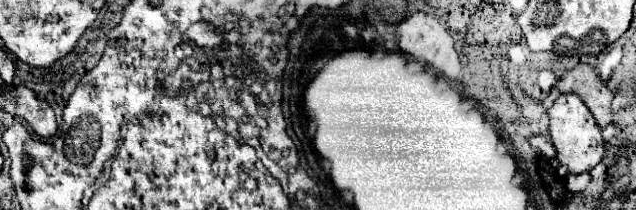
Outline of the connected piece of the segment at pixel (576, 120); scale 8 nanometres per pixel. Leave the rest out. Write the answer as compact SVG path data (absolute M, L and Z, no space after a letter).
M572 93L560 95L554 101L554 105L548 109L548 117L550 117L552 143L558 151L558 161L566 165L570 173L586 173L602 161L606 141L602 137L602 129L596 127L592 113L588 111L588 107L584 107L580 95L572 95Z

